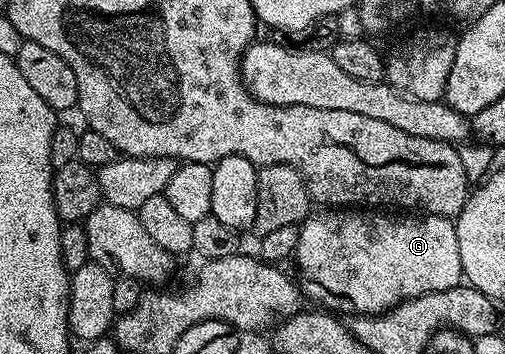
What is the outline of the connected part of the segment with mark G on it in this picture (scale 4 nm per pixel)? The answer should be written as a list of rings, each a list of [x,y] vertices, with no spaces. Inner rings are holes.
[[[327,208],[318,214],[312,213],[303,219],[299,226],[299,239],[297,248],[293,255],[293,262],[299,265],[297,282],[302,293],[308,299],[320,302],[320,307],[331,312],[338,312],[340,315],[354,316],[356,314],[383,314],[386,310],[393,309],[397,304],[401,304],[410,298],[416,298],[429,292],[441,292],[445,288],[453,288],[460,285],[465,278],[465,263],[461,260],[461,248],[457,248],[457,232],[455,223],[451,218],[442,218],[440,214],[420,213],[418,216],[403,216],[407,218],[394,218],[391,212],[368,212],[363,208]]]

